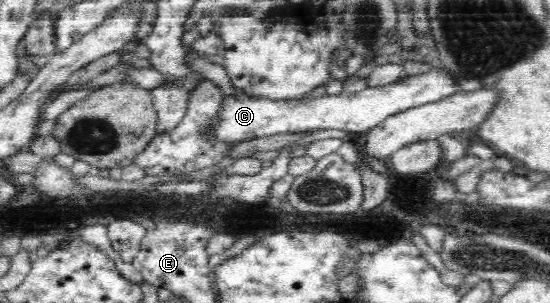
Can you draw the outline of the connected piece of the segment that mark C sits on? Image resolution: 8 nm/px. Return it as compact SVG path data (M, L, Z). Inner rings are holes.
M437 66L430 72L406 77L406 81L384 87L368 87L356 95L330 95L326 93L299 102L272 101L268 98L249 96L241 92L222 92L218 111L211 122L197 131L202 142L212 146L217 144L234 145L243 141L260 139L280 134L310 134L318 129L342 129L347 132L362 132L372 129L387 117L418 106L436 103L454 95L457 87L447 73Z

